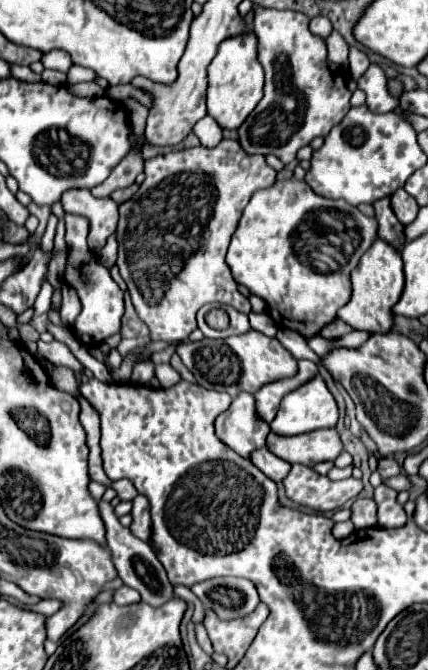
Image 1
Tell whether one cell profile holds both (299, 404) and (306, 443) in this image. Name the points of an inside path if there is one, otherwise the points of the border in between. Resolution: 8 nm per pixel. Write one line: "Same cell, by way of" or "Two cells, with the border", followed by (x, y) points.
Two cells, with the border (270, 433), (275, 433), (278, 437), (298, 437), (299, 434), (308, 434), (320, 429), (336, 428)

